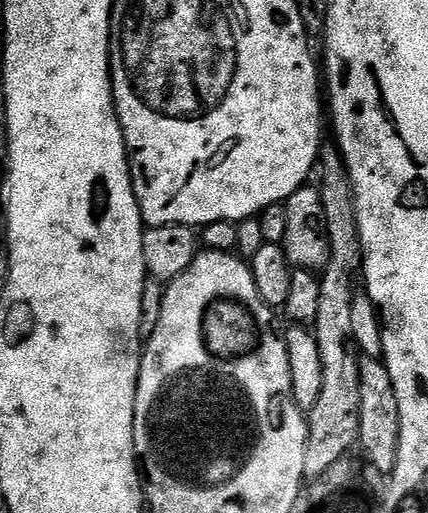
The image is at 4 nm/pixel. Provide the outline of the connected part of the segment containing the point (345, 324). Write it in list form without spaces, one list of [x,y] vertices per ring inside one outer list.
[[[326,147],[321,150],[320,153],[320,173],[322,169],[322,182],[320,182],[320,188],[322,191],[322,198],[324,199],[324,215],[326,216],[326,234],[330,236],[330,261],[326,264],[324,272],[321,274],[321,289],[320,289],[320,303],[319,311],[316,314],[314,322],[312,324],[312,332],[316,339],[318,346],[320,347],[320,361],[324,363],[324,388],[320,390],[320,399],[316,399],[316,407],[312,407],[308,410],[308,428],[310,434],[306,440],[306,454],[304,455],[304,471],[307,478],[313,479],[324,475],[324,471],[328,471],[328,467],[332,467],[332,463],[336,463],[341,457],[347,456],[351,452],[350,448],[355,448],[358,440],[358,432],[360,431],[360,350],[357,345],[354,344],[354,332],[352,331],[352,303],[356,296],[356,290],[354,290],[354,273],[356,274],[362,268],[362,241],[358,237],[358,208],[354,202],[354,185],[350,182],[350,172],[346,169],[346,162],[342,160],[341,153],[337,148]]]

